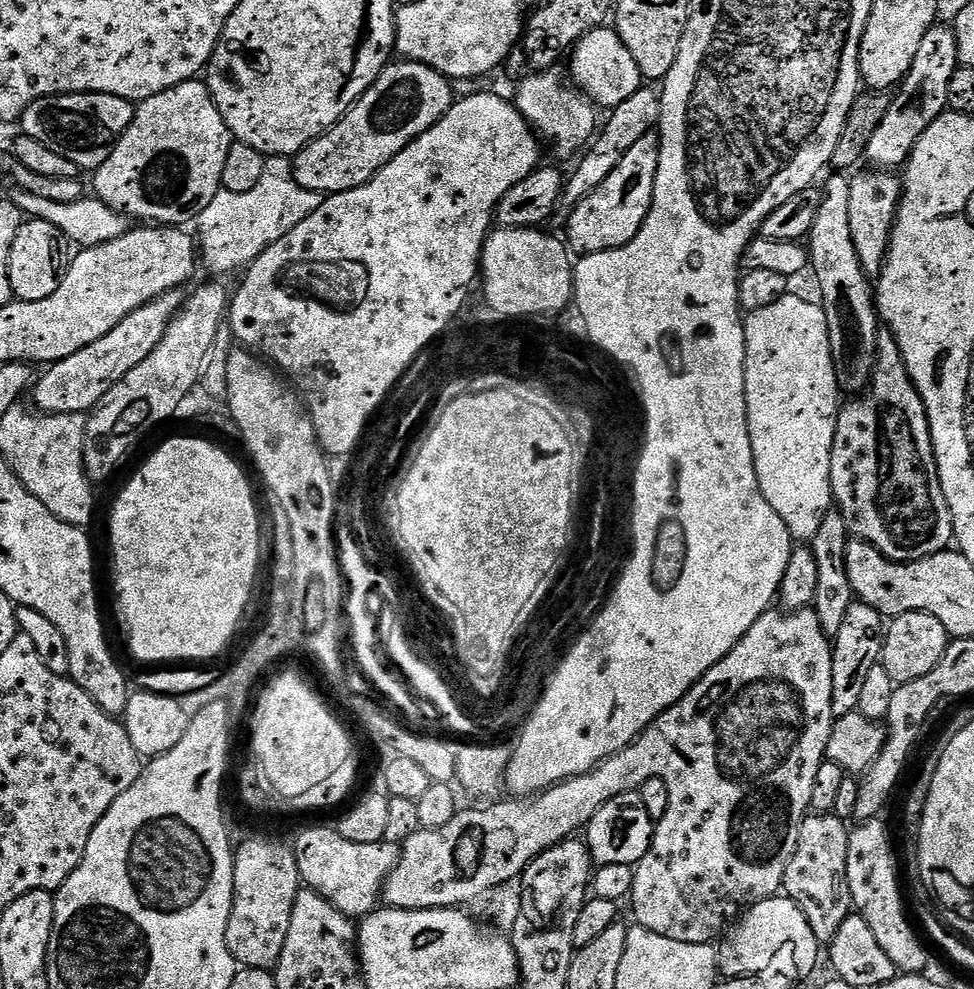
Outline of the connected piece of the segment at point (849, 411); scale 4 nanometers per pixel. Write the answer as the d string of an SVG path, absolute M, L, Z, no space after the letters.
M881 331L880 337L876 339L876 369L872 375L872 382L868 391L863 393L859 398L849 400L852 401L849 404L847 401L841 407L836 419L834 446L830 454L830 482L832 483L834 508L835 511L842 514L849 537L862 540L866 544L873 544L887 560L898 564L912 564L915 560L924 560L928 556L933 556L939 552L949 551L950 545L954 540L952 534L952 515L950 514L950 506L946 502L946 494L942 494L942 482L940 481L938 466L936 465L936 455L934 454L934 446L932 445L932 431L928 425L928 415L924 409L922 398L916 392L916 387L908 373L908 364L902 358L902 354L898 350L896 340L893 338L891 331Z

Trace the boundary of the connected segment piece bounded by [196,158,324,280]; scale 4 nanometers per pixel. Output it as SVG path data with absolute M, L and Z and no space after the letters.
M272 158L267 161L261 181L250 194L231 195L221 189L210 206L196 219L196 238L204 267L215 279L225 280L238 270L247 269L274 242L288 236L312 211L323 203L319 193L298 186L291 161Z

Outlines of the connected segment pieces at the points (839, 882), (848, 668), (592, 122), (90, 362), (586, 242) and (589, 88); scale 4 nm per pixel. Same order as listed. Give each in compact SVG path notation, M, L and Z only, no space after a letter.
M809 814L802 822L796 849L786 866L783 895L792 899L797 904L798 909L802 910L802 914L806 916L806 921L809 922L810 928L814 932L814 937L824 946L831 944L834 934L838 934L838 926L842 926L842 922L846 922L846 918L853 915L854 912L852 895L848 885L848 871L846 870L849 835L849 825L844 825L836 817L836 814Z
M854 602L846 611L846 618L839 627L838 634L831 641L832 646L832 714L839 718L857 711L866 683L866 674L881 663L884 655L885 617L869 604Z
M549 70L531 75L532 78L517 90L514 103L529 125L545 141L553 140L558 147L565 148L568 152L576 152L596 132L597 109L567 83L564 85L554 73L556 72Z
M169 294L152 301L127 316L106 338L51 365L45 371L48 373L41 380L39 377L31 389L35 411L48 416L80 416L99 408L109 393L124 381L126 374L138 367L155 350L158 342L162 342L165 330L178 312L176 298Z
M655 135L642 138L642 142L638 142L638 146L632 147L630 154L618 162L603 186L571 209L566 244L573 253L592 256L596 252L613 252L624 248L636 237L652 208L659 158L659 139Z
M603 26L586 34L575 44L570 57L572 57L573 80L571 83L593 105L599 106L601 109L604 107L612 108L608 110L616 110L619 104L620 107L627 105L628 99L641 91L642 77L638 62L634 62L634 54L630 54L630 50L626 50L615 27Z

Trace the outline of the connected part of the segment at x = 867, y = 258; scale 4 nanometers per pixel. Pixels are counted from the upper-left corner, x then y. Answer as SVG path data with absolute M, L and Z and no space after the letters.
M867 170L861 176L853 175L850 180L850 234L858 250L858 258L865 276L879 277L888 254L888 243L892 241L892 225L900 210L902 184L895 175L882 170Z

